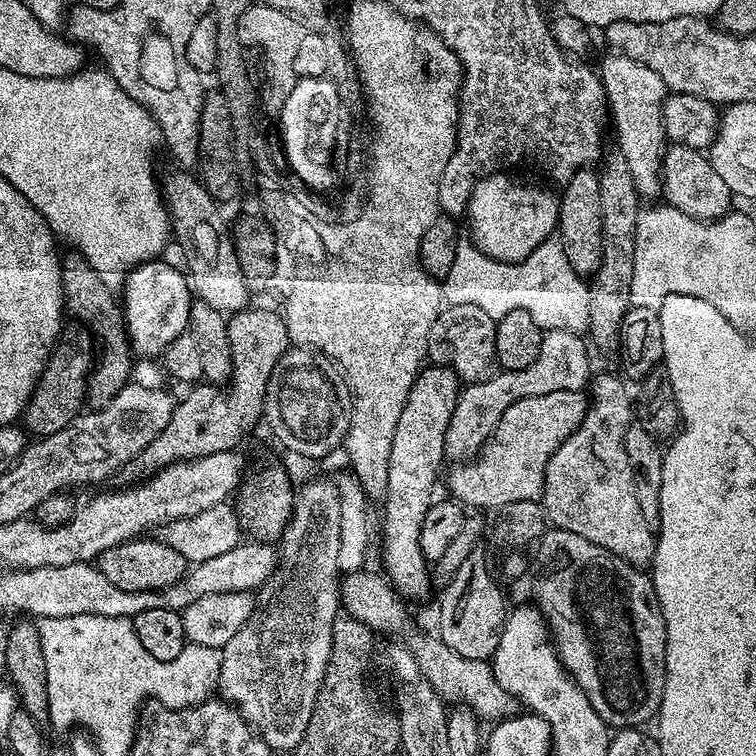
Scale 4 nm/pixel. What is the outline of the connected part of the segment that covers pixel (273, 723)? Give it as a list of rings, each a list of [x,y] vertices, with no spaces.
[[[312,480],[301,492],[299,489],[295,493],[292,517],[288,519],[284,534],[278,541],[279,567],[259,589],[258,603],[251,618],[222,649],[219,695],[241,712],[244,721],[255,728],[269,749],[275,751],[277,748],[280,752],[291,753],[298,742],[302,742],[302,734],[306,734],[306,726],[310,726],[310,714],[314,714],[314,702],[330,658],[334,618],[342,608],[342,571],[339,566],[341,493],[341,489],[336,489],[328,480]]]

